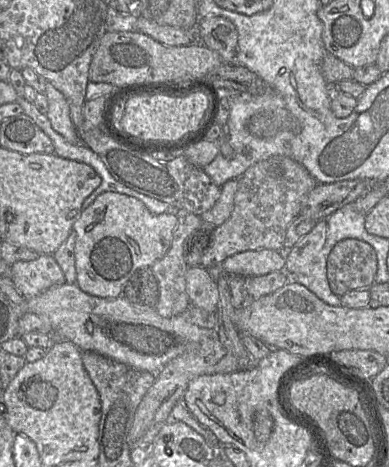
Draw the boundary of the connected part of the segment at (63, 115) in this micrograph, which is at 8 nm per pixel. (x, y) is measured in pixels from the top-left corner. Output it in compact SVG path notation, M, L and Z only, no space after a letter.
M47 81L44 94L48 99L46 112L53 129L70 143L81 143L77 128L72 122L70 106L64 94Z

